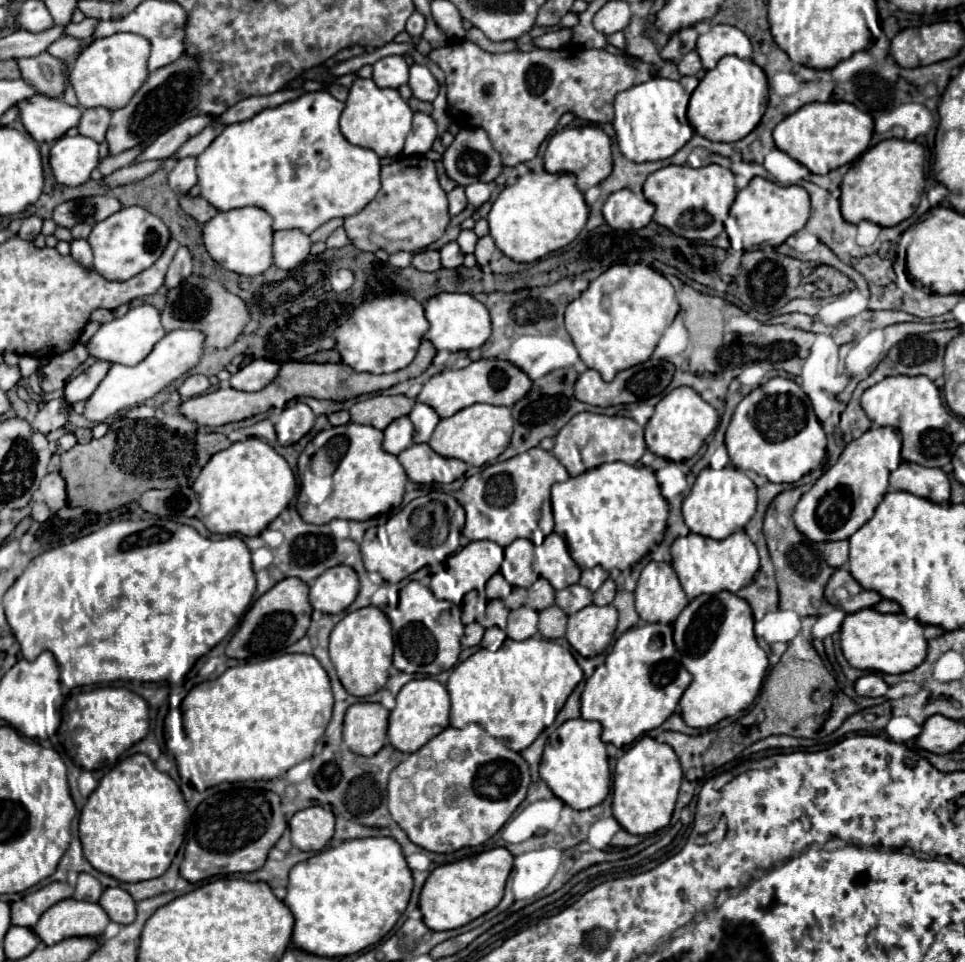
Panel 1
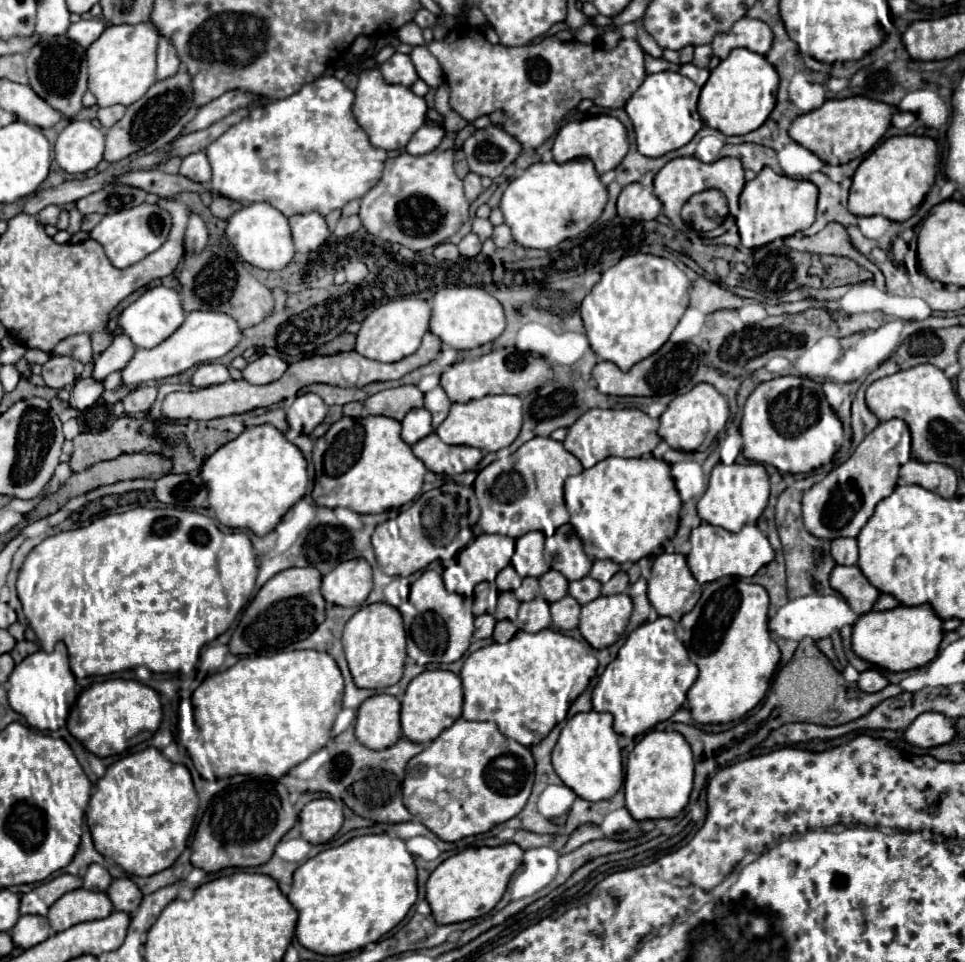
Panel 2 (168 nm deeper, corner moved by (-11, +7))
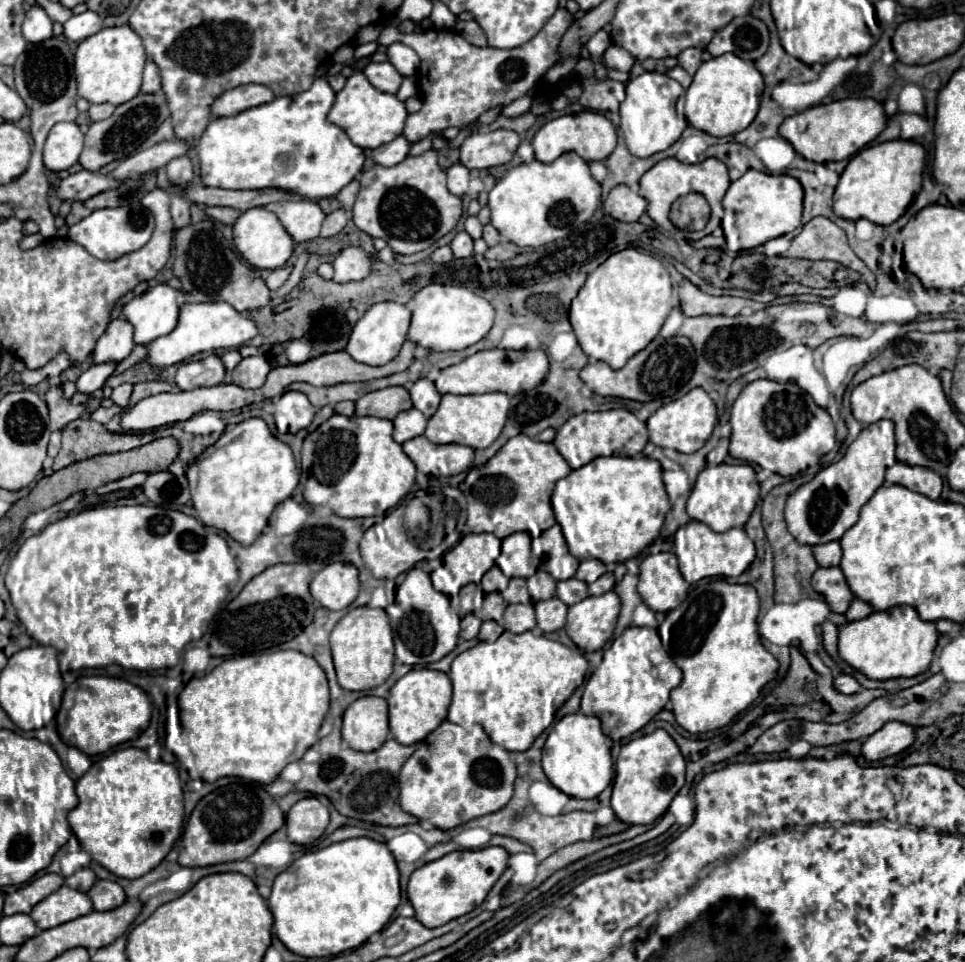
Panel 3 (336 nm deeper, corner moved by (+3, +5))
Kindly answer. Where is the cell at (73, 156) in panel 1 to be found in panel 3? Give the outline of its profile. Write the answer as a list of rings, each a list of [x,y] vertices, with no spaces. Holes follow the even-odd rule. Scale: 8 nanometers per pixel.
[[[56,123],[44,143],[44,165],[50,171],[64,171],[78,163],[84,135],[76,123]]]

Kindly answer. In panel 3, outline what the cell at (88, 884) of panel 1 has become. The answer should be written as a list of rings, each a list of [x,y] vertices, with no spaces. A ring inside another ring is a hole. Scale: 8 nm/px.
[[[90,867],[78,869],[74,875],[66,877],[66,885],[72,887],[72,889],[78,889],[78,891],[88,891],[94,881],[96,881],[96,875],[94,875],[94,871]]]

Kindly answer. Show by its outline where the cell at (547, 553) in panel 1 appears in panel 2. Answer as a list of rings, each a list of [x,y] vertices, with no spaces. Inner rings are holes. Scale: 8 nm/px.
[[[570,525],[558,527],[558,531],[546,539],[544,559],[550,569],[560,571],[568,581],[586,577],[592,567],[592,559],[584,553],[580,539]]]

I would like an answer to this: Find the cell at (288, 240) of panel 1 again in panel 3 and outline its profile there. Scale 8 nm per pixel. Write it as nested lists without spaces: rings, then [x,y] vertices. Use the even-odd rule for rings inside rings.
[[[300,199],[300,201],[278,201],[272,205],[266,205],[268,211],[276,213],[290,237],[296,243],[310,241],[320,235],[322,221],[326,213],[320,209],[318,203],[312,199]]]

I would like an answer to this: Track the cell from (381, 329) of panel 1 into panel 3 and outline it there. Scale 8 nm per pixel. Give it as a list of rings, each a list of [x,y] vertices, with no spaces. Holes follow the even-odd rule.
[[[391,301],[376,303],[354,325],[346,351],[360,363],[386,365],[390,359],[394,359],[398,355],[402,343],[406,341],[408,325],[410,325],[410,311],[404,305]]]

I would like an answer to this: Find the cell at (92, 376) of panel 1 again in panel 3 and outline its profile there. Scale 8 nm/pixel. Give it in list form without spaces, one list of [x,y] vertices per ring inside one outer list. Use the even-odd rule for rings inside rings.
[[[122,317],[112,319],[106,333],[98,339],[96,349],[92,353],[94,363],[108,363],[108,361],[122,361],[130,355],[134,347],[132,339],[132,325]]]

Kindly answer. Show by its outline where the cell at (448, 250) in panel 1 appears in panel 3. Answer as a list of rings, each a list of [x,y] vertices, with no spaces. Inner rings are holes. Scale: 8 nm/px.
[[[460,231],[452,243],[450,243],[454,257],[470,257],[472,255],[472,237],[468,237],[466,231]]]

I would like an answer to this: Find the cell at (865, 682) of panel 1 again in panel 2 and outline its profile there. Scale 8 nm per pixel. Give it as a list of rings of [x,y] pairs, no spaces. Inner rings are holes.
[[[868,669],[864,673],[860,673],[860,679],[858,679],[858,687],[866,693],[876,693],[876,691],[882,691],[890,681],[876,669]]]

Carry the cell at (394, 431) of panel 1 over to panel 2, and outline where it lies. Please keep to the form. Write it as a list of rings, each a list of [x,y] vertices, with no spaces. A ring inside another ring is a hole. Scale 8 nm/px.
[[[414,409],[410,411],[404,419],[402,419],[402,441],[408,445],[414,445],[416,441],[420,441],[422,437],[432,433],[432,425],[430,425],[432,417],[426,409]]]

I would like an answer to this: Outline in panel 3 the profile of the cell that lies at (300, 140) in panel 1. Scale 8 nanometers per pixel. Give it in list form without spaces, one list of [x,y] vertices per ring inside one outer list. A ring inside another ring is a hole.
[[[316,79],[312,87],[298,95],[276,97],[270,103],[246,109],[244,113],[232,117],[216,117],[208,123],[204,135],[198,143],[198,157],[202,169],[202,183],[206,187],[222,187],[222,189],[266,189],[278,187],[292,193],[298,193],[306,199],[334,197],[338,191],[348,185],[356,173],[362,171],[366,161],[364,151],[354,145],[348,135],[338,127],[326,121],[326,115],[334,103],[336,93],[328,85],[326,79]]]

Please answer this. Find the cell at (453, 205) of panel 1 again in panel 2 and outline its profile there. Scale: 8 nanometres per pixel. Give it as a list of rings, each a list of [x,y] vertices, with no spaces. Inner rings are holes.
[[[468,173],[468,175],[464,177],[464,193],[466,193],[466,199],[468,199],[468,201],[474,201],[480,193],[484,193],[484,187],[482,187],[478,175]]]

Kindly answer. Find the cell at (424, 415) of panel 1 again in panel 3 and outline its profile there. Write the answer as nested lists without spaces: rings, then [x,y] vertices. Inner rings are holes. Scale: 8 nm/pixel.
[[[418,379],[412,387],[410,387],[410,397],[412,397],[412,403],[418,411],[424,413],[426,419],[430,419],[438,405],[440,405],[440,393],[436,389],[436,385],[430,381],[430,379]]]

